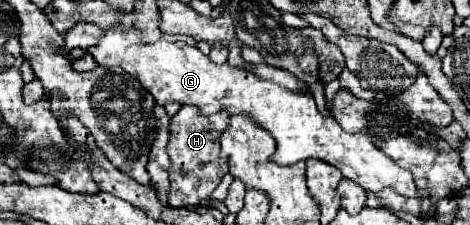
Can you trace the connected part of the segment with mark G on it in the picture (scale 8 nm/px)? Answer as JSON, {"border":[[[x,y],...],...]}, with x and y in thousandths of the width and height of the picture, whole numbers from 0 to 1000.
{"border":[[[253,120],[223,138],[189,236],[202,253],[206,289],[257,298],[266,324],[291,342],[304,396],[330,431],[334,467],[372,449],[385,467],[415,467],[432,511],[483,493],[487,511],[534,520],[551,564],[568,573],[577,609],[585,609],[585,716],[594,733],[623,733],[632,716],[653,716],[653,698],[679,707],[713,733],[734,796],[768,822],[785,858],[811,858],[819,831],[832,831],[857,876],[909,884],[900,876],[900,849],[883,831],[866,751],[853,751],[832,698],[815,689],[777,591],[734,591],[709,520],[687,520],[660,422],[619,413],[581,360],[547,351],[513,298],[491,298],[483,280],[462,289],[419,209],[389,182],[368,191],[338,173],[326,200],[309,200],[300,191],[300,138],[287,120],[274,138]]]}

